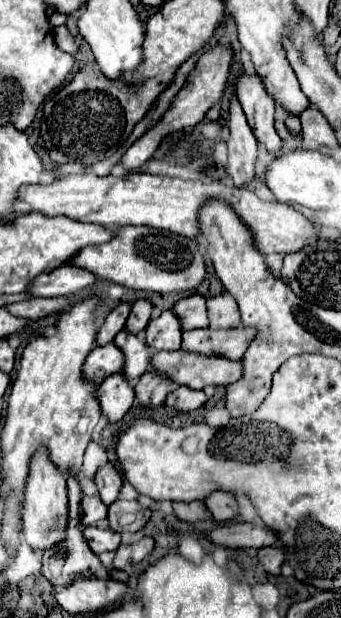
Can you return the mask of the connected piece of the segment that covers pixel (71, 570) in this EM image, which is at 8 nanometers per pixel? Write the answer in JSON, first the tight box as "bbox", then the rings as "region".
{"bbox":[41,472,109,586],"region":[[[67,472],[67,488],[69,488],[69,514],[67,514],[67,538],[59,542],[59,546],[53,546],[53,550],[43,552],[43,566],[41,574],[53,584],[53,586],[63,586],[69,582],[73,576],[83,574],[83,576],[95,576],[95,578],[109,578],[109,570],[99,562],[99,558],[91,552],[87,546],[83,532],[81,532],[81,516],[79,516],[79,502],[83,500],[83,486],[77,478],[77,474]]]}

